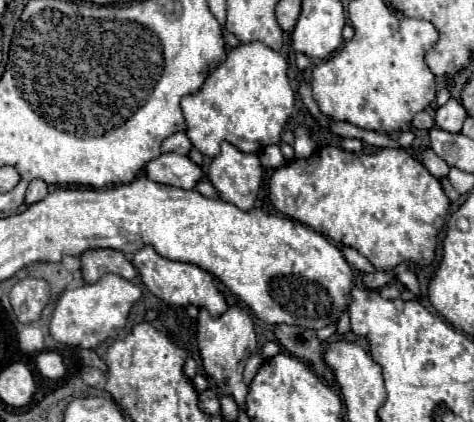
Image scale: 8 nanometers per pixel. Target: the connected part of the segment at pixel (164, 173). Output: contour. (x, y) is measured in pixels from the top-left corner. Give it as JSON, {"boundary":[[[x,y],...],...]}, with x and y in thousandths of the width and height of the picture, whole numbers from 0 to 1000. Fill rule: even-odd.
{"boundary":[[[361,360],[361,365],[340,365],[335,374],[319,379],[319,389],[306,393],[306,412],[310,422],[335,436],[407,450],[416,431],[428,422],[428,398],[403,384],[399,370]]]}

